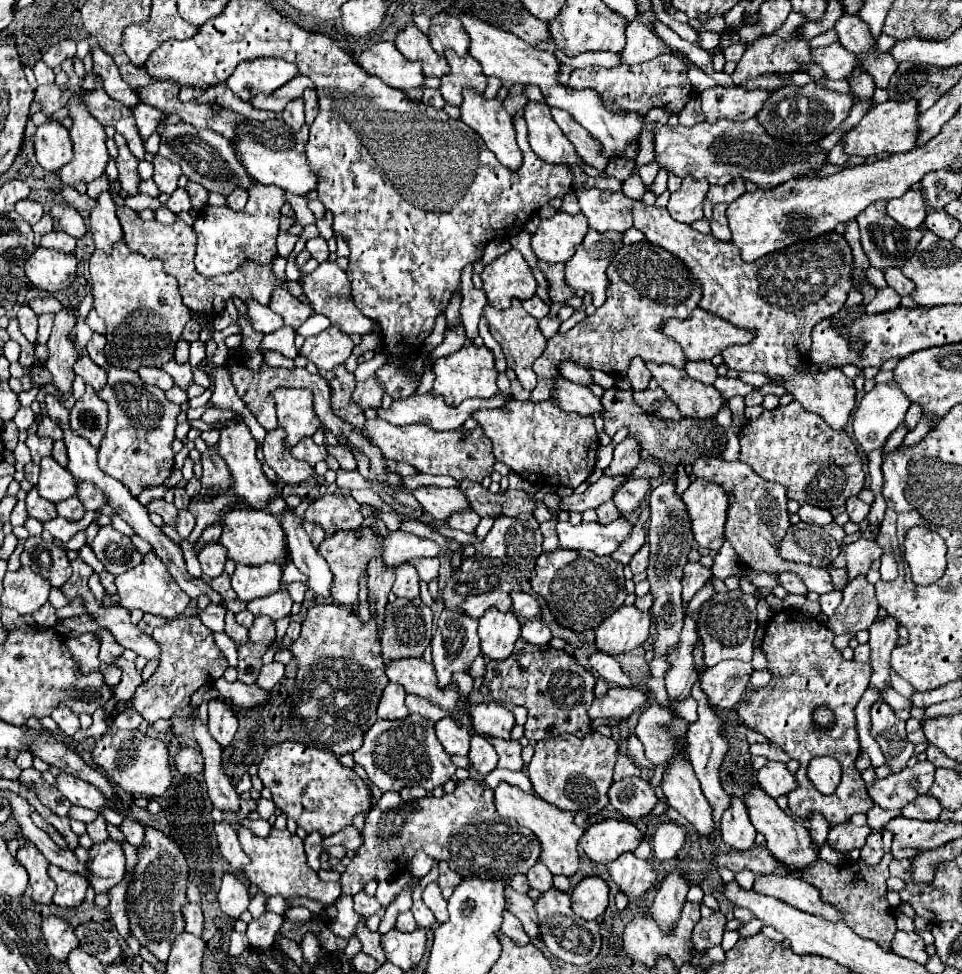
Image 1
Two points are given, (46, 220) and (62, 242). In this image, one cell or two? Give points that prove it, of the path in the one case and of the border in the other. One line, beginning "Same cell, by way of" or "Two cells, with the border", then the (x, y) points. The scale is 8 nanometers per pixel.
Two cells, with the border (39, 245), (40, 240), (47, 233), (54, 231), (56, 228)

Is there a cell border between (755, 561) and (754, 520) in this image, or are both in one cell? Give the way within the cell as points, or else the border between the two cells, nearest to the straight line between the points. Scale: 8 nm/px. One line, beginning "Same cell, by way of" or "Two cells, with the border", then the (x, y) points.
Same cell, by way of (753, 541)

